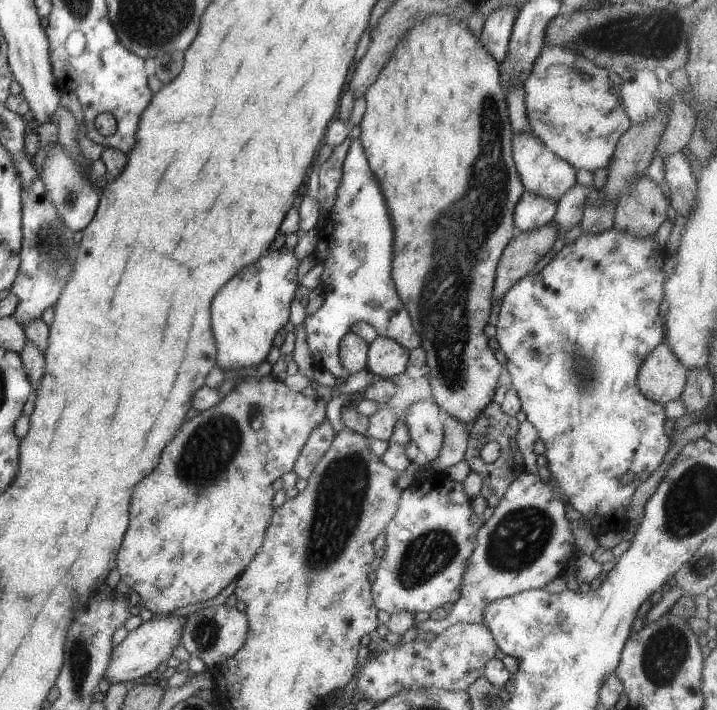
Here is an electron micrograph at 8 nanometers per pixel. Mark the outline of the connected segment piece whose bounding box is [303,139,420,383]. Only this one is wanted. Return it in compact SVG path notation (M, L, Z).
M358 139L351 142L344 156L333 206L316 235L313 256L323 266L319 283L323 301L303 321L305 342L315 370L327 370L342 383L347 380L349 374L337 361L338 344L357 320L367 322L378 335L396 341L404 349L419 347L419 335L412 328L391 278L393 228L385 200Z

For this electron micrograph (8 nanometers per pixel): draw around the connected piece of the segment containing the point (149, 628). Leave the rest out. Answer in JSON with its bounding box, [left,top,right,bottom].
[103,615,185,684]

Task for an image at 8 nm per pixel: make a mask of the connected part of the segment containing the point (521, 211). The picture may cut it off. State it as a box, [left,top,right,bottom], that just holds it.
[512,190,557,233]

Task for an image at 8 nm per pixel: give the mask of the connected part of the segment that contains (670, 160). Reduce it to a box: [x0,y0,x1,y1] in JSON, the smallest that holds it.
[664,152,697,216]

